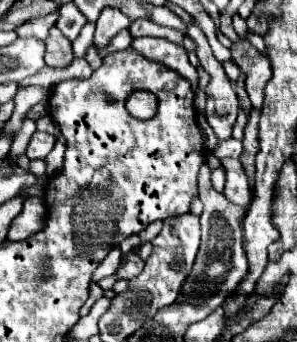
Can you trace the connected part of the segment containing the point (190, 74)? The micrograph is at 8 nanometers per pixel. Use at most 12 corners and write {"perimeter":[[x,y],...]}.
{"perimeter":[[134,38],[138,54],[160,62],[198,88],[184,48],[164,38]]}

